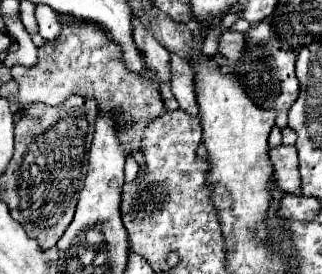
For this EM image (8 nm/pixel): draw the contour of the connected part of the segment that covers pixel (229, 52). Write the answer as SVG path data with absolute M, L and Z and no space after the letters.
M224 31L218 53L224 53L224 57L230 61L242 61L246 55L246 35L236 31Z

